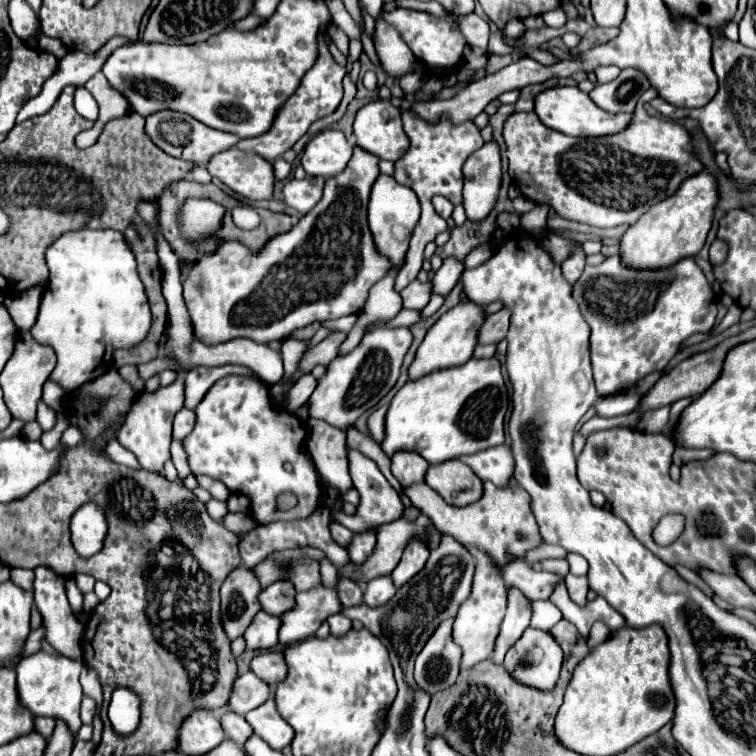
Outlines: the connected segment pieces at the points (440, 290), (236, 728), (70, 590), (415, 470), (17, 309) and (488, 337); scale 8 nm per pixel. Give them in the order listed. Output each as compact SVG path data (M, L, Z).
M446 257L442 267L436 271L436 275L432 277L432 293L434 295L442 295L442 297L448 297L450 291L456 287L460 275L462 275L464 267L458 259L454 257Z
M224 713L222 719L220 719L226 735L236 741L238 745L244 745L250 737L252 737L252 727L248 725L248 721L242 717L242 715L236 715L236 713Z
M74 579L66 581L66 594L73 613L78 613L83 607L83 594L76 586Z
M400 451L392 455L392 475L400 481L402 487L412 483L422 483L424 473L428 469L428 461L412 451Z
M26 291L18 299L12 299L12 301L4 303L4 307L8 309L14 325L20 331L28 331L34 325L36 315L38 315L40 297L42 297L42 291Z
M502 309L494 315L488 315L482 329L480 329L480 339L478 343L498 343L506 337L510 327L510 311Z

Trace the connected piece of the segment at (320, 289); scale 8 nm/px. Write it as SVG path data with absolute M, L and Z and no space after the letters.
M356 147L348 167L340 175L326 179L324 197L320 203L288 233L276 235L268 241L260 253L252 253L252 249L240 245L238 241L226 241L212 255L204 255L184 279L184 301L194 325L194 335L204 345L218 345L236 337L248 337L256 343L270 343L284 341L296 329L302 329L314 321L358 313L368 299L370 287L390 269L390 261L374 247L366 215L370 189L378 175L378 157Z

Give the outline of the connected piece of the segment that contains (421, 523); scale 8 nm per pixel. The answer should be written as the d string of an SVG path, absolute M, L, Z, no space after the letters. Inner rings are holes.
M420 515L416 521L398 519L398 521L392 521L392 523L382 525L382 527L376 531L376 539L378 539L378 541L376 541L376 549L374 549L372 557L368 557L368 561L364 561L364 563L360 563L360 565L344 565L344 567L340 567L340 569L338 569L338 575L340 575L340 577L348 577L350 581L356 581L358 585L360 585L360 581L364 581L364 585L366 585L366 583L372 581L374 577L390 575L392 569L400 563L400 557L402 557L402 551L404 551L408 539L410 539L414 533L420 535L420 537L424 537L424 531L428 533L428 537L426 537L428 547L430 547L430 549L436 549L436 545L440 543L440 531L436 531L434 525L432 525L432 521L430 521L428 517L424 517L424 515Z

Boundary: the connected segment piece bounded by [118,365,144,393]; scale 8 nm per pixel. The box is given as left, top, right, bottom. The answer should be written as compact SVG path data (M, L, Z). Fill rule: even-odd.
M124 365L118 369L120 377L124 377L124 381L128 381L130 385L134 385L134 391L140 393L144 391L144 381L138 377L138 371L136 371L136 365Z

